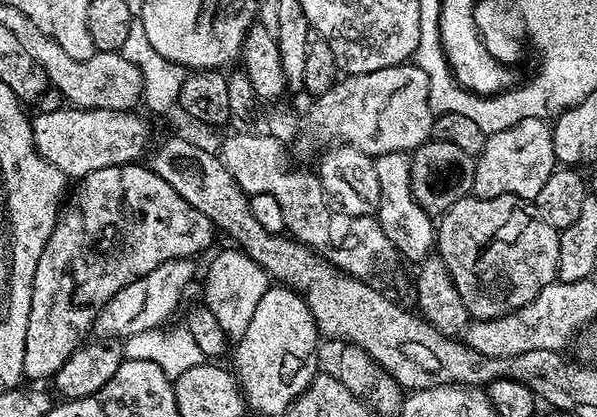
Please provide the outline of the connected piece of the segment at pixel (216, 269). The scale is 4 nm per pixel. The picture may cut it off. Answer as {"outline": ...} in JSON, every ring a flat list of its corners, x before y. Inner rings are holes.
{"outline":[[239,249,220,251,212,259,208,267,208,276,204,279,203,302,214,313,218,325,222,325,224,336,235,341,246,333,250,325,250,317,254,317,254,309,258,309,258,301,262,301,262,293,270,286,270,276,263,271,252,258]]}

